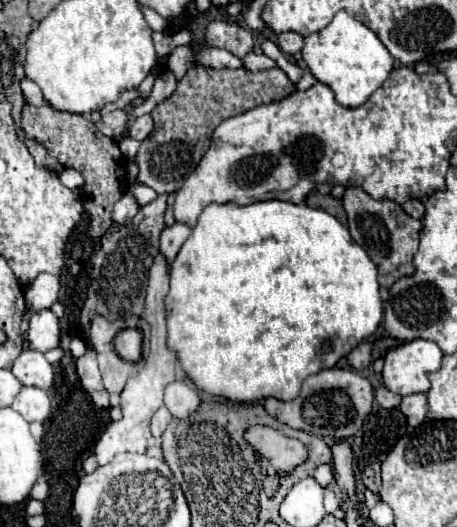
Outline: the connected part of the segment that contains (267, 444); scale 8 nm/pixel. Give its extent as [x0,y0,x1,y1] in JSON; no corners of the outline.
[247,425,307,495]

